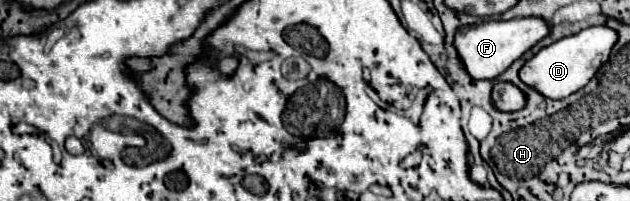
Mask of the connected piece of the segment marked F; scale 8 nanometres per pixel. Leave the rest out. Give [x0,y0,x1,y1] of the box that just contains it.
[453,17,549,79]

